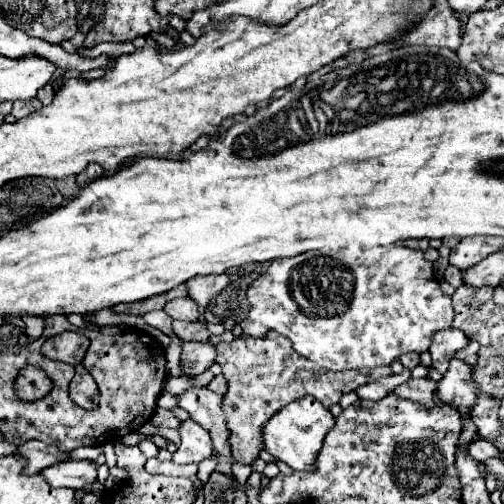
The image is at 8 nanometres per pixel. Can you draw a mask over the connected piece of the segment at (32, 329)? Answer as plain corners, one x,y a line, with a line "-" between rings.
22,316
25,323
25,333
32,339
39,338
44,329
44,320
38,316

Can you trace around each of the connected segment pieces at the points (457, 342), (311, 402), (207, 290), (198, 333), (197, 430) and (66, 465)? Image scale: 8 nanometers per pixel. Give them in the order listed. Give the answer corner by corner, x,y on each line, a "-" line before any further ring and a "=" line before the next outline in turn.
447,328
447,330
439,330
433,334
433,342
431,342
431,368
435,368
439,374
445,374
445,370
449,368
451,358
463,350
469,344
467,336
461,330
455,328
=
305,396
297,402
287,404
265,424
263,428
265,450
273,454
277,460
291,466
293,470
299,472
315,470
315,458
321,450
323,438
333,426
335,426
335,418
331,416
331,412
325,406
321,406
321,402
317,402
313,396
=
227,274
219,276
195,276
187,282
187,296
205,308
225,286
229,284
=
173,322
171,324
173,334
179,336
183,342
195,340
195,342
205,342
209,338
209,330
205,328
203,322
195,322
195,324
187,324
187,322
=
189,418
181,424
179,434
181,434
181,444
177,446
177,452
173,454
175,464
189,464
189,462
199,464
201,460
211,458
213,444
205,428
197,426
197,422
=
69,460
51,466
41,474
55,488
65,486
65,488
81,490
85,484
93,484
97,480
97,464
91,460

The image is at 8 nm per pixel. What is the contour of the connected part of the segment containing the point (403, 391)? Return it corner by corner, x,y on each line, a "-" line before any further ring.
411,378
395,388
395,394
401,398
411,398
427,408
433,408
433,380
429,378

